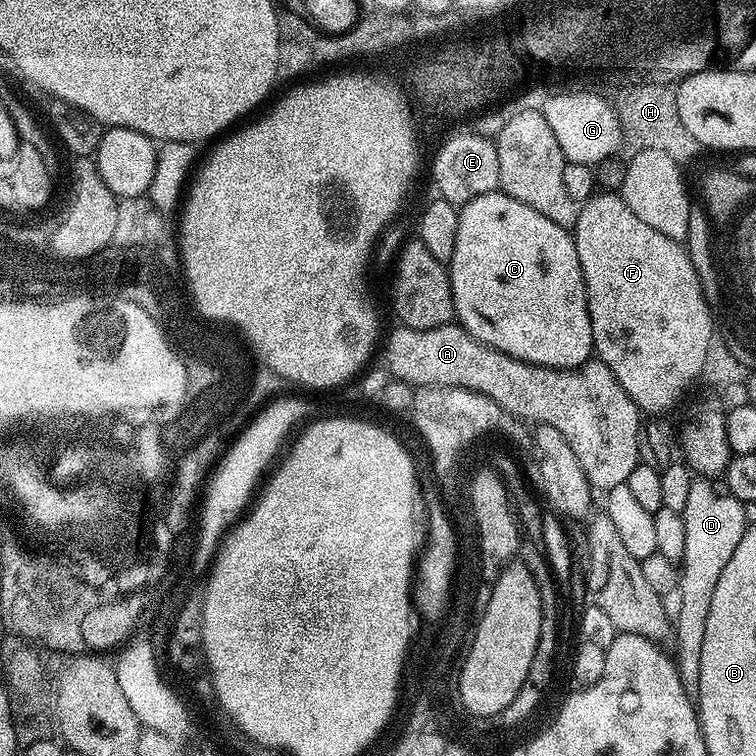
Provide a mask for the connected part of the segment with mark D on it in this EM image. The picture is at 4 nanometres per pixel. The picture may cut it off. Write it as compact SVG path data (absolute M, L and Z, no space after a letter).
M693 479L689 491L689 500L686 501L686 508L681 516L686 527L686 550L683 551L683 559L680 561L682 574L680 576L680 606L678 614L674 616L674 640L678 646L674 656L676 659L679 677L682 679L682 686L686 693L686 698L690 704L699 707L701 698L701 656L702 643L706 632L706 619L709 613L710 600L717 586L718 578L722 570L726 568L726 563L738 548L738 543L742 540L742 534L747 528L744 505L740 500L734 499L726 492L718 493L714 491L713 484L709 479Z

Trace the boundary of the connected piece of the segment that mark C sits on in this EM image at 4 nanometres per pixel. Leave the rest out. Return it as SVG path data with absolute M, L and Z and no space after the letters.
M499 190L490 194L482 194L470 202L466 202L459 209L458 242L454 242L454 254L450 261L450 275L452 278L452 297L454 298L455 319L461 328L466 329L478 342L490 346L507 356L513 356L527 364L537 364L543 368L580 368L587 360L593 359L592 327L590 326L590 310L588 309L588 295L584 285L582 266L578 262L576 237L571 231L558 222L550 222L550 218L538 214L538 210L530 210L518 198L510 198Z

